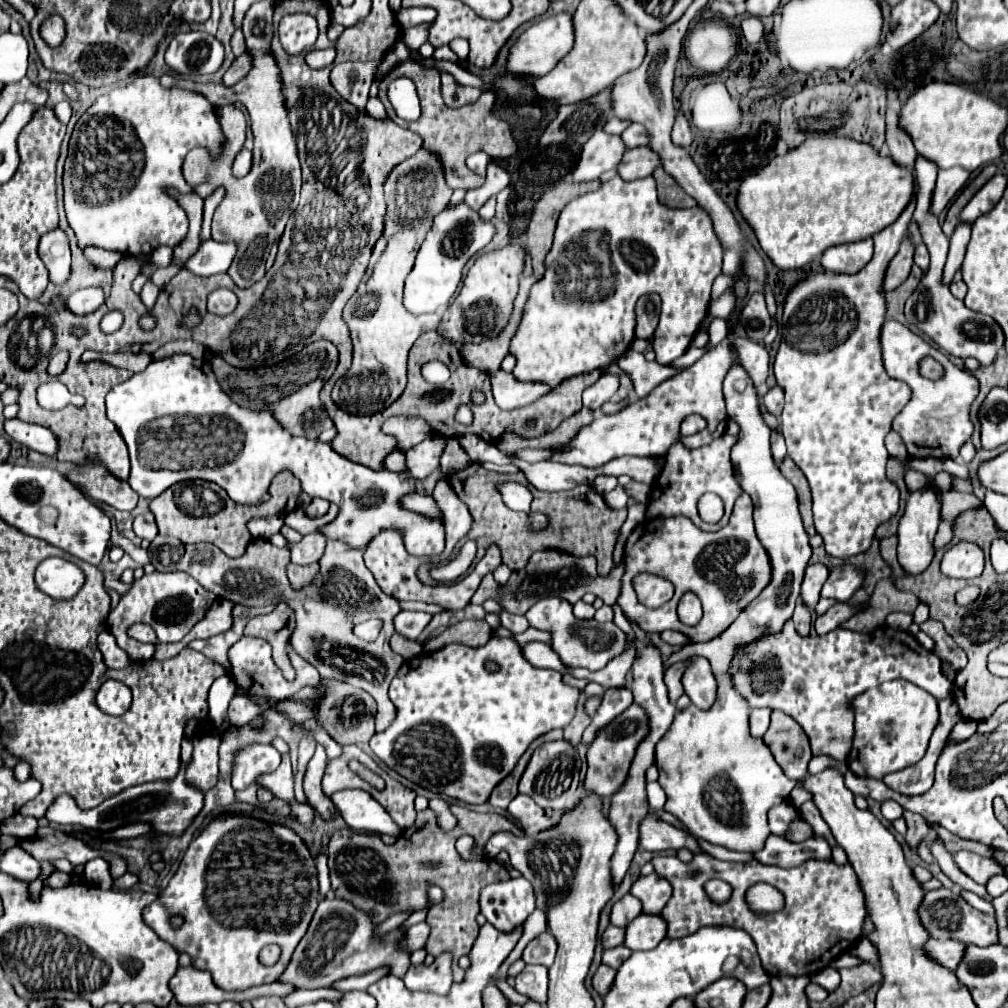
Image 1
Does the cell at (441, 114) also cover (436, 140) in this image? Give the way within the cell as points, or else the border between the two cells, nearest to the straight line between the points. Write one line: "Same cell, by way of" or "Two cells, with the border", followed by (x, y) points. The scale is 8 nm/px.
Same cell, by way of (442, 128)

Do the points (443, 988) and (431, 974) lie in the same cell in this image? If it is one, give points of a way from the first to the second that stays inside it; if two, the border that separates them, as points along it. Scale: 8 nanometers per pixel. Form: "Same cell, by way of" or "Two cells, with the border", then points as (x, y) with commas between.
Same cell, by way of (438, 980)

